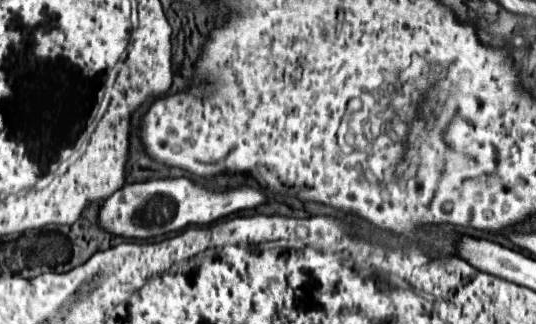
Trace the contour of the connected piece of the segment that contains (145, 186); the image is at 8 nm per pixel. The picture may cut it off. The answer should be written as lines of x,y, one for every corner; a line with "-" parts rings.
187,178
149,180
139,184
125,184
115,194
111,194
99,208
97,224
101,230
113,236
147,240
183,230
187,226
205,226
233,212
255,208
263,202
265,196
257,188
249,188
249,186
241,186
229,192
211,192

